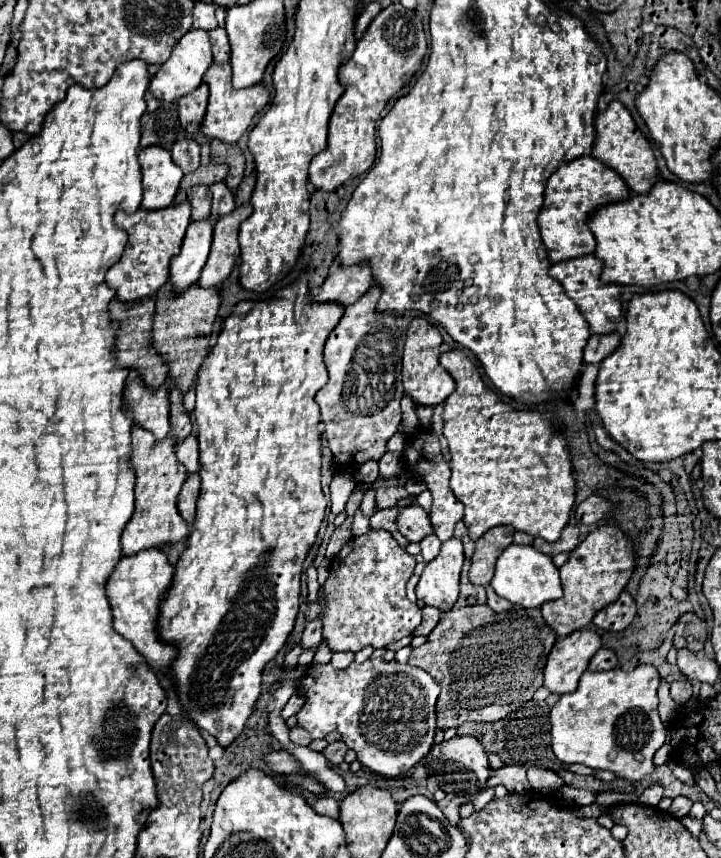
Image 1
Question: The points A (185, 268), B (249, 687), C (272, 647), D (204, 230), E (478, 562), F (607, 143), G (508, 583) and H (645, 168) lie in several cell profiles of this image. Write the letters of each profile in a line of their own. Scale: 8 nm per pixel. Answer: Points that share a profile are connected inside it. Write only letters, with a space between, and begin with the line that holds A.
A D
B C
E
F H
G

